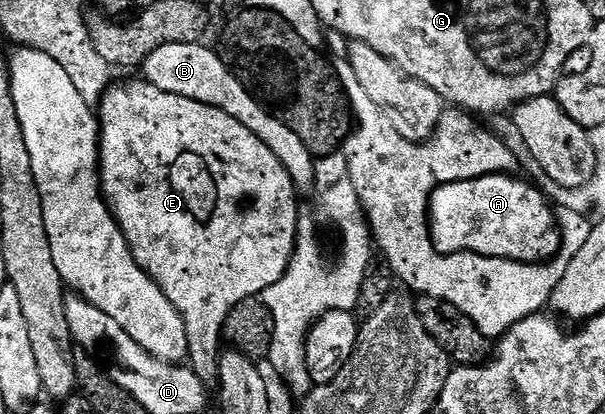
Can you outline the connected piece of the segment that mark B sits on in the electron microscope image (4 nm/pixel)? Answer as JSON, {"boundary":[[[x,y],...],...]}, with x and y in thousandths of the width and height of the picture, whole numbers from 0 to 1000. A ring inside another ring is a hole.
{"boundary":[[[334,101],[279,106],[264,111],[264,121],[251,121],[251,130],[245,130],[241,147],[231,157],[233,191],[278,227],[298,227],[304,237],[317,237],[324,246],[337,246],[349,251],[354,261],[370,266],[383,285],[390,285],[390,295],[410,304],[410,314],[417,314],[417,324],[423,324],[423,333],[430,333],[430,343],[436,343],[436,353],[443,353],[443,362],[450,362],[450,372],[463,382],[488,454],[511,457],[519,440],[521,379],[499,350],[496,333],[489,333],[489,324],[483,324],[483,314],[469,304],[469,295],[446,278],[415,232],[413,220],[374,167],[374,155],[359,123],[352,114],[339,116],[337,109],[339,104]]]}

